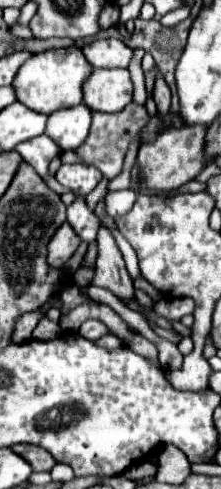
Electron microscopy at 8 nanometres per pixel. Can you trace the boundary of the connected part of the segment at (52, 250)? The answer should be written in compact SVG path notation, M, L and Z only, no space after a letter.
M64 223L62 227L58 227L58 231L54 233L54 237L48 243L48 265L50 267L64 267L64 263L72 257L72 253L78 249L78 237L76 233L70 229L68 223Z

